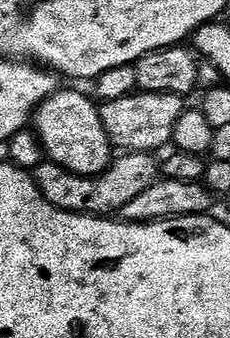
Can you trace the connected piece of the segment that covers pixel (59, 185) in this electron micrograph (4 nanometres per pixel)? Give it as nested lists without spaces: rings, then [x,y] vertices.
[[[124,152],[122,157],[123,161],[116,160],[105,172],[99,173],[95,177],[82,177],[50,159],[44,160],[42,165],[37,166],[33,170],[33,176],[41,195],[46,201],[53,203],[53,207],[70,213],[87,213],[91,217],[107,217],[123,210],[125,203],[129,203],[129,199],[133,199],[133,195],[141,195],[141,191],[145,191],[145,187],[153,184],[161,173],[160,162],[150,153]]]

